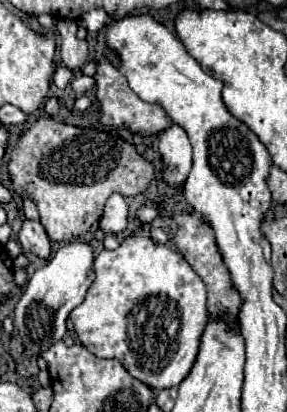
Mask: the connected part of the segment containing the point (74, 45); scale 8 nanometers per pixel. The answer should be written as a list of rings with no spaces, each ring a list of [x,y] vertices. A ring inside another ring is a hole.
[[[58,19],[56,24],[61,36],[61,60],[69,69],[77,69],[87,63],[87,41],[77,39],[78,24],[70,19]]]

